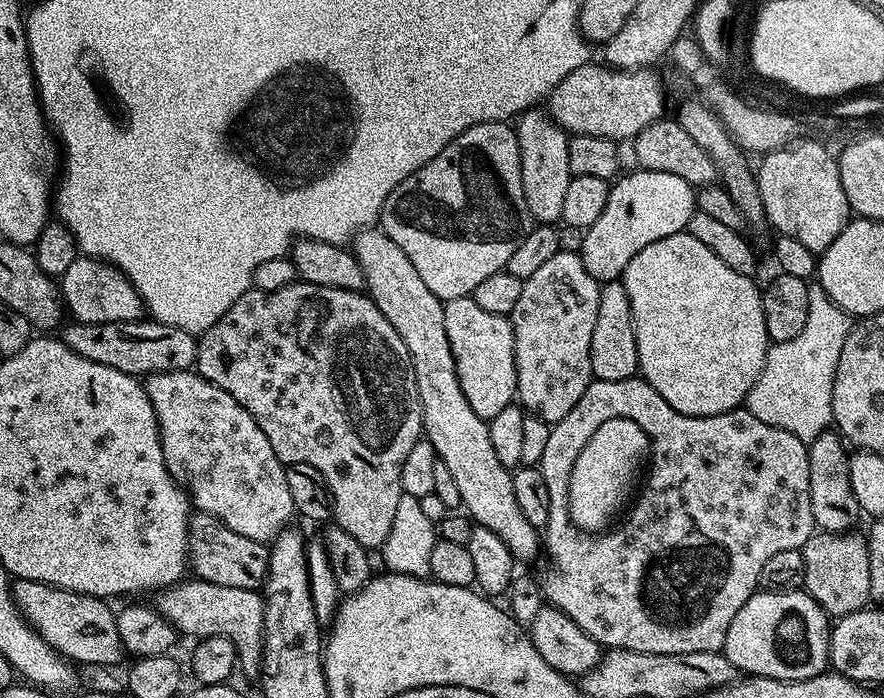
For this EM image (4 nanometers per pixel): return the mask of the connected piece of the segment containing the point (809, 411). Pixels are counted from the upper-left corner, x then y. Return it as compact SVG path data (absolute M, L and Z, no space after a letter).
M818 282L808 285L810 314L806 314L806 326L790 342L778 342L769 347L766 362L758 382L750 390L746 407L754 418L782 430L790 430L798 439L811 442L832 424L832 391L838 358L842 358L842 346L854 323L853 317L844 312L822 290Z

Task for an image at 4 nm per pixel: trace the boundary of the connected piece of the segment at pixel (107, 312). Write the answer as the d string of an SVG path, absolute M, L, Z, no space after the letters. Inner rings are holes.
M77 255L74 262L66 269L66 274L58 277L58 287L67 315L77 324L101 324L102 322L130 322L131 320L143 320L146 316L144 303L140 295L134 290L134 286L114 265L107 260L96 260L93 256Z

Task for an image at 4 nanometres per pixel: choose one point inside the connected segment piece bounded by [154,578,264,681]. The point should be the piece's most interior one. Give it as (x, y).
(197, 608)

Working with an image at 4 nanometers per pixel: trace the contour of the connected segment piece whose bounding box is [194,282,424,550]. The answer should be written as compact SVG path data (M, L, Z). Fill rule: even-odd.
M297 282L282 286L282 290L273 292L257 292L249 290L214 322L204 332L199 333L196 342L195 371L199 372L202 378L222 386L230 398L234 398L245 408L248 413L258 422L262 434L270 438L270 446L274 446L274 454L286 466L306 462L306 466L314 466L322 478L326 478L326 486L332 495L332 515L335 527L346 530L346 534L353 536L363 548L369 550L380 550L390 534L391 526L394 523L399 498L401 496L400 479L402 478L402 462L406 462L406 454L410 454L424 431L424 419L422 418L422 406L418 398L418 382L414 378L414 366L410 362L410 350L406 350L406 342L398 335L398 330L386 322L386 314L378 310L378 306L372 297L363 291L351 292L345 288L334 286L314 286Z

